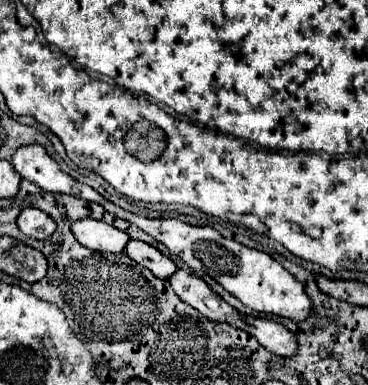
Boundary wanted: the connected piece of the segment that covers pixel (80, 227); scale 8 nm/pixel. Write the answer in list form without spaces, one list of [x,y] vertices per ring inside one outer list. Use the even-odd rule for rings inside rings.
[[[96,219],[76,221],[72,225],[72,233],[84,247],[100,253],[122,253],[124,245],[130,241],[124,231]]]

